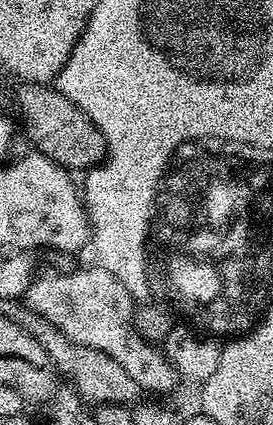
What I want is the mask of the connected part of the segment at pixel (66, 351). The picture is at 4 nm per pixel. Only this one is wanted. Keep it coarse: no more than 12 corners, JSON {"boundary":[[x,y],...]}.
{"boundary":[[29,309],[16,319],[90,405],[134,405],[116,357],[72,342]]}

